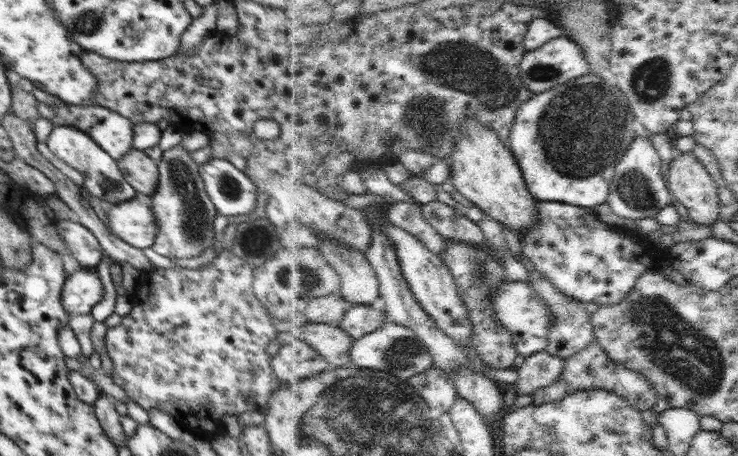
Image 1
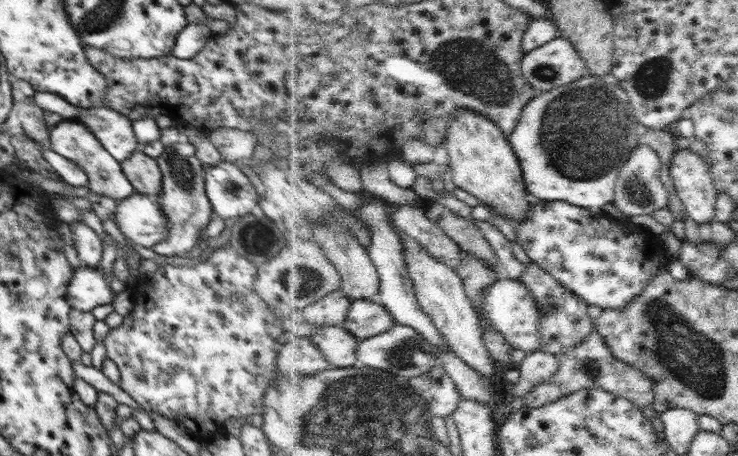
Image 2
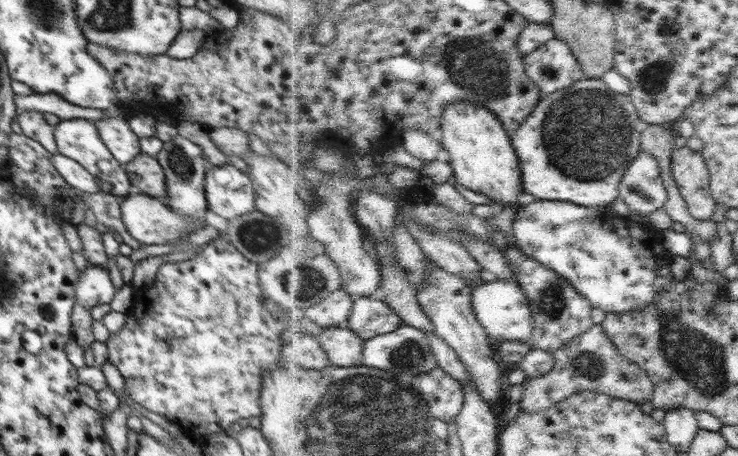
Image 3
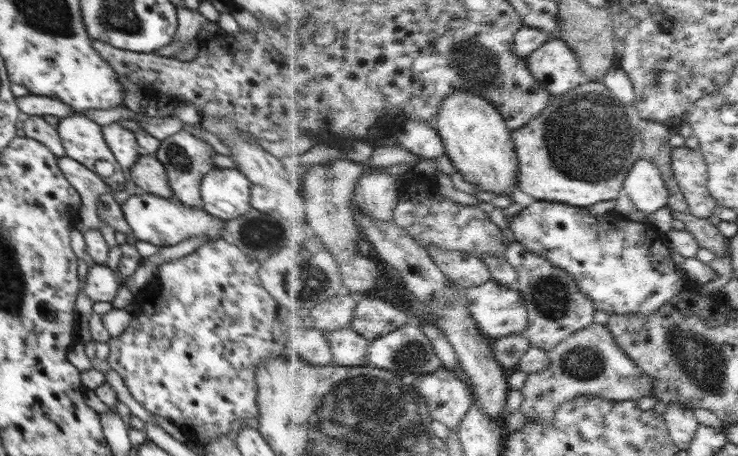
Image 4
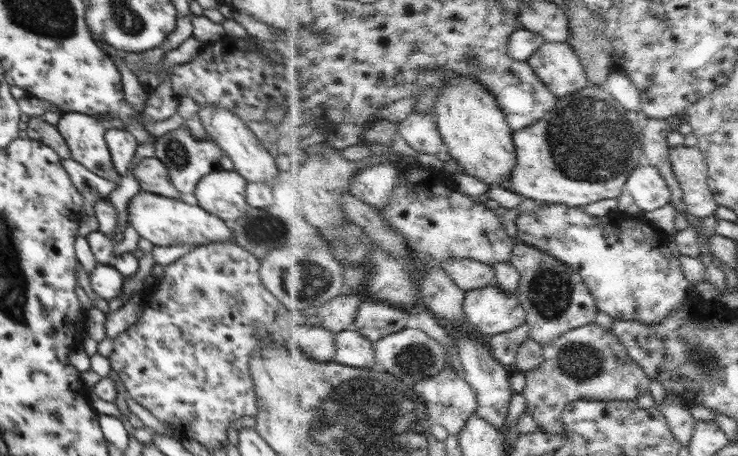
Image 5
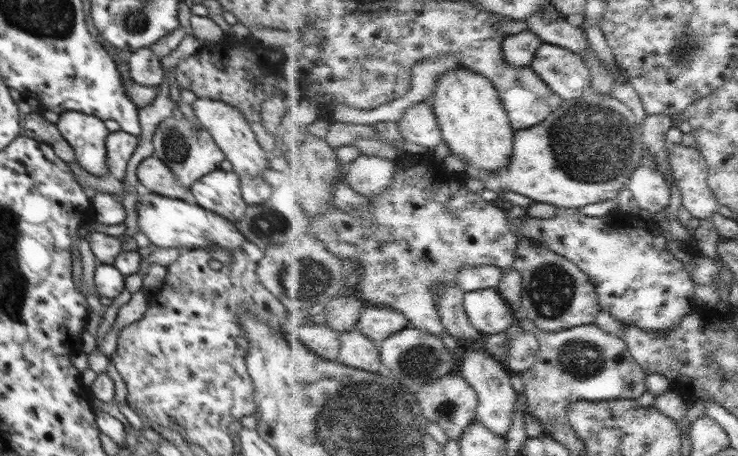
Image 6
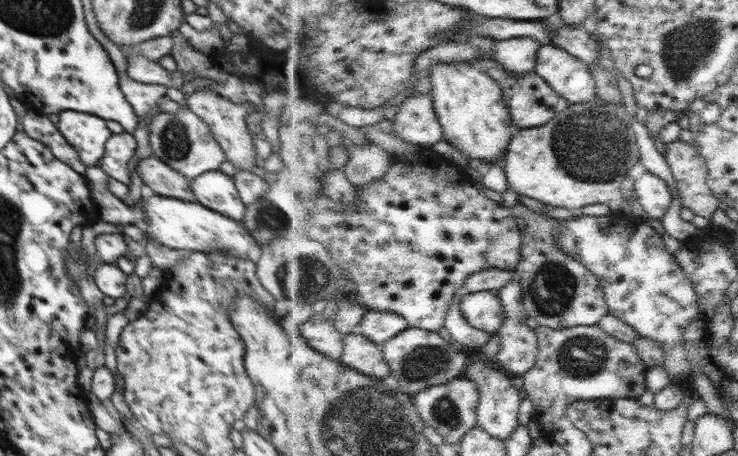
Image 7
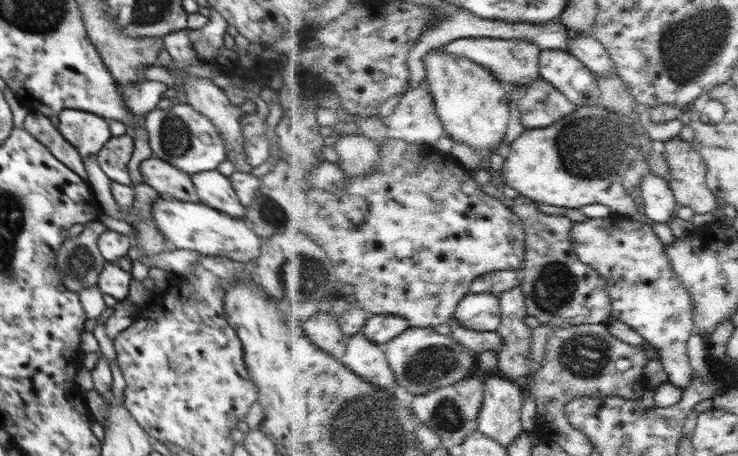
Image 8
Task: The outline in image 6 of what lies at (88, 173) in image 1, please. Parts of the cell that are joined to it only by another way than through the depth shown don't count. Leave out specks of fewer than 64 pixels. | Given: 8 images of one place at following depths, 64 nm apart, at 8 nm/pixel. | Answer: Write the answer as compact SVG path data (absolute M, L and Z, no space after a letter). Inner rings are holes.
M67 111L60 115L55 126L74 149L76 162L84 170L98 177L110 175L106 164L106 138L111 132L100 118Z

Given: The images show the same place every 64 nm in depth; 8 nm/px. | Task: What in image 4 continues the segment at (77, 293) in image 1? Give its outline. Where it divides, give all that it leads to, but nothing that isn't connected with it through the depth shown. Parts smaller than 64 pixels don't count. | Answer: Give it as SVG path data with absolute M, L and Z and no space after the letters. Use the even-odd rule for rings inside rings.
M95 263L94 266L89 267L86 280L81 288L84 296L92 299L94 303L100 301L112 303L122 284L118 283L114 270L107 265Z

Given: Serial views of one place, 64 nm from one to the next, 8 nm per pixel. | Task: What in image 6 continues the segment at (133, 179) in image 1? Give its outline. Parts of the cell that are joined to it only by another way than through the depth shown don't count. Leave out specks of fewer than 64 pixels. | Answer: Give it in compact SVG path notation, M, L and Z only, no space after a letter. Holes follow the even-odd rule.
M151 155L141 161L137 167L138 181L151 193L162 197L196 203L195 197L189 188L185 188L174 173L158 157Z

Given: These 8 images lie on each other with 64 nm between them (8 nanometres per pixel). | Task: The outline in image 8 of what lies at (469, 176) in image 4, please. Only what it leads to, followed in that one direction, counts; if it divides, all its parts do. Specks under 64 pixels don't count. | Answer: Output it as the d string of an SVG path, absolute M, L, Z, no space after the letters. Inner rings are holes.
M435 50L426 56L427 82L436 99L447 134L454 140L479 149L482 154L498 151L510 128L509 89L482 64L466 58Z

